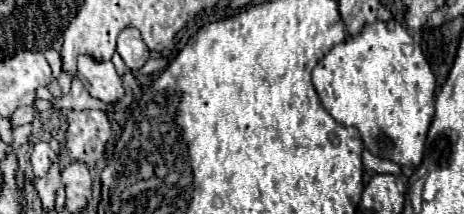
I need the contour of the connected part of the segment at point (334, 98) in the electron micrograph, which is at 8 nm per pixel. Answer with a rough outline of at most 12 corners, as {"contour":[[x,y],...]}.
{"contour":[[400,23],[314,67],[324,109],[372,155],[422,163],[436,79]]}

